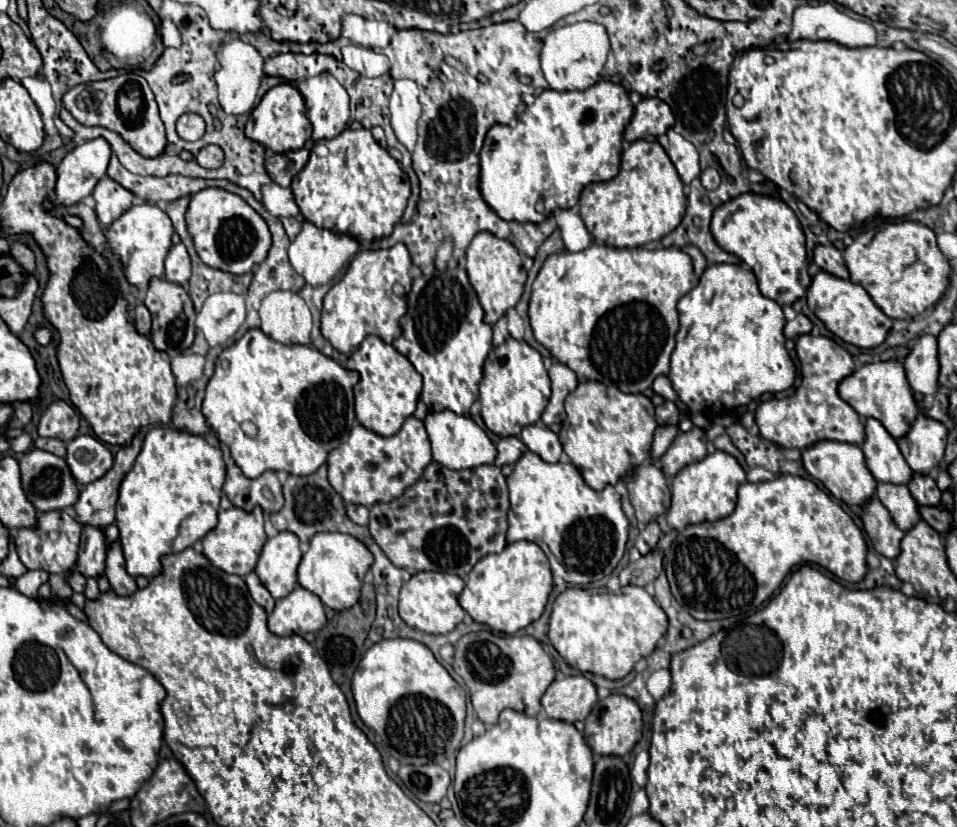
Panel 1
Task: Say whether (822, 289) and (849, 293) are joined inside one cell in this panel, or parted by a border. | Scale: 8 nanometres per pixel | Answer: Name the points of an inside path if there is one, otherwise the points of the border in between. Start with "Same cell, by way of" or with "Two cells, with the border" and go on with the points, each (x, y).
Same cell, by way of (840, 286)

